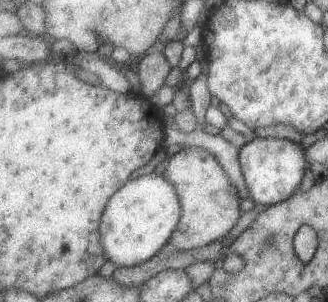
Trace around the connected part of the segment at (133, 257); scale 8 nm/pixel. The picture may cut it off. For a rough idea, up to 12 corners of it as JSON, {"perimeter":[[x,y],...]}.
{"perimeter":[[165,174],[115,193],[101,232],[125,268],[171,243],[183,213]]}

